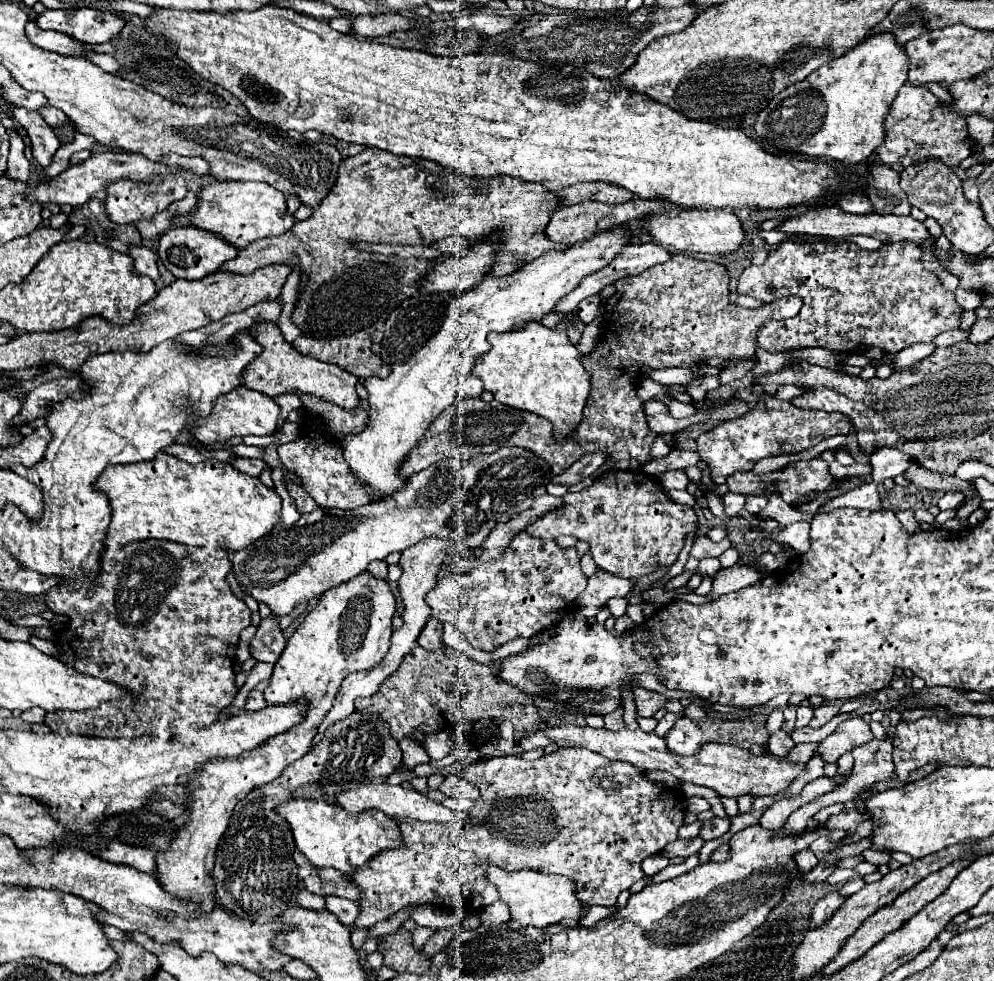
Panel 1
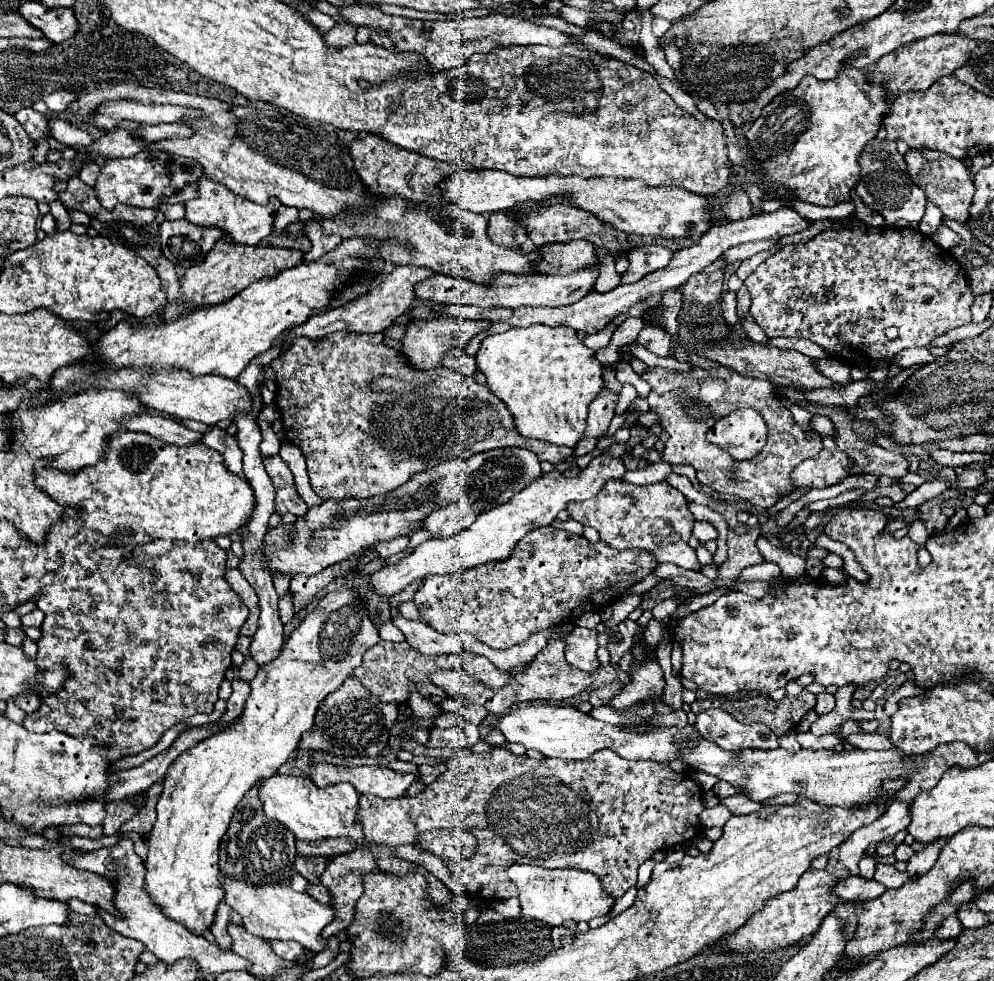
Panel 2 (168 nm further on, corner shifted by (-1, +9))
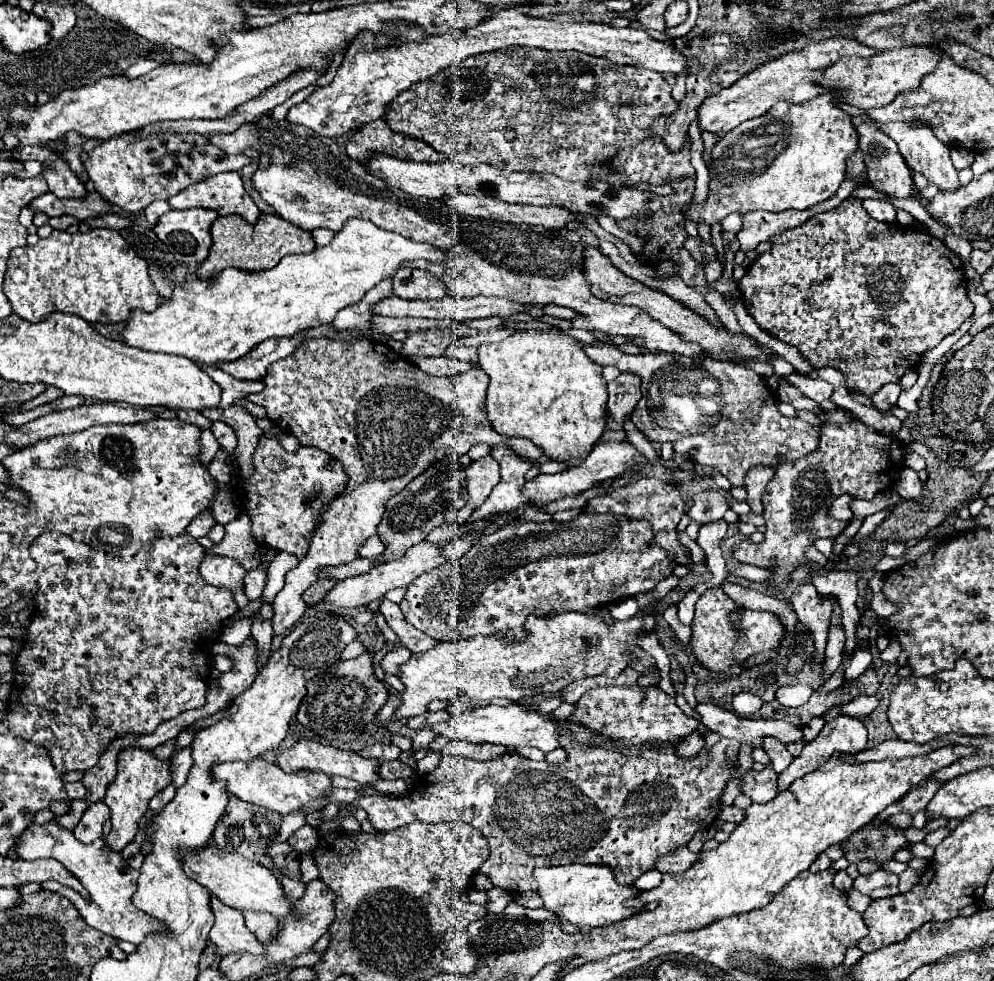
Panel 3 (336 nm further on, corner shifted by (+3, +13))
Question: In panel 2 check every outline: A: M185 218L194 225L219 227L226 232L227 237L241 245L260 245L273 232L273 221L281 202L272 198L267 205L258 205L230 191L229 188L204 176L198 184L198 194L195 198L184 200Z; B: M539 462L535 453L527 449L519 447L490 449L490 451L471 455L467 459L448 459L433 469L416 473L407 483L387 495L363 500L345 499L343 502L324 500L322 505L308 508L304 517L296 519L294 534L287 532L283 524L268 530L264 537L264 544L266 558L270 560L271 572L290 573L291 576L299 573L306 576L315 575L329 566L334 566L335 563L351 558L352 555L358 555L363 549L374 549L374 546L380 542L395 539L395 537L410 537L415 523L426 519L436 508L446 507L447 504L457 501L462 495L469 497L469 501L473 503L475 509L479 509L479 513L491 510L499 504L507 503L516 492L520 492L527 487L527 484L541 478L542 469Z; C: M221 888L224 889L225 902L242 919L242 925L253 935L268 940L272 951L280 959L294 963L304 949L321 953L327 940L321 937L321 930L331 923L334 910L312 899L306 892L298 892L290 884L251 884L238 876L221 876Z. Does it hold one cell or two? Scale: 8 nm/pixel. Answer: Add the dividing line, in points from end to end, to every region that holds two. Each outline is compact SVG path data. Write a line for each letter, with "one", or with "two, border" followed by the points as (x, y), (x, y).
A: one
B: one
C: two, border (268, 940), (271, 938), (292, 939), (304, 948)

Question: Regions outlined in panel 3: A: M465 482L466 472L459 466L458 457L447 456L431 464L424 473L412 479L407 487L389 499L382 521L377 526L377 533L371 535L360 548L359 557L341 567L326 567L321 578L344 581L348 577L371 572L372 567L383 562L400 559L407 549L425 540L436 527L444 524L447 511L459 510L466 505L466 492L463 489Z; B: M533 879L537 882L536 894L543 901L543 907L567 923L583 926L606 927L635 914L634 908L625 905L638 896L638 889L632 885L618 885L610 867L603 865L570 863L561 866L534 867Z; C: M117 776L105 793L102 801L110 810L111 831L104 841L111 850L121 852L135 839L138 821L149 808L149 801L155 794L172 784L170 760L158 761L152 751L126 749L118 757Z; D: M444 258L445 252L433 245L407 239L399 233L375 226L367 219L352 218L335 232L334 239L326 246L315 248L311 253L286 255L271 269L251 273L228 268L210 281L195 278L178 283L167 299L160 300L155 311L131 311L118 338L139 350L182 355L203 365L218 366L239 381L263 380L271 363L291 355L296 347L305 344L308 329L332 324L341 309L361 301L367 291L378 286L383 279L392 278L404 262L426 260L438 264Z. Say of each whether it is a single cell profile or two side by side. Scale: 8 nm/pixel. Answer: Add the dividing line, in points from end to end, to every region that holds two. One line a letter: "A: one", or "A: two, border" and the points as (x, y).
A: two, border (375, 534), (385, 546), (382, 554), (373, 558), (359, 556)
B: one
C: one
D: two, border (307, 329), (285, 337), (268, 337), (235, 361), (223, 361), (217, 365)

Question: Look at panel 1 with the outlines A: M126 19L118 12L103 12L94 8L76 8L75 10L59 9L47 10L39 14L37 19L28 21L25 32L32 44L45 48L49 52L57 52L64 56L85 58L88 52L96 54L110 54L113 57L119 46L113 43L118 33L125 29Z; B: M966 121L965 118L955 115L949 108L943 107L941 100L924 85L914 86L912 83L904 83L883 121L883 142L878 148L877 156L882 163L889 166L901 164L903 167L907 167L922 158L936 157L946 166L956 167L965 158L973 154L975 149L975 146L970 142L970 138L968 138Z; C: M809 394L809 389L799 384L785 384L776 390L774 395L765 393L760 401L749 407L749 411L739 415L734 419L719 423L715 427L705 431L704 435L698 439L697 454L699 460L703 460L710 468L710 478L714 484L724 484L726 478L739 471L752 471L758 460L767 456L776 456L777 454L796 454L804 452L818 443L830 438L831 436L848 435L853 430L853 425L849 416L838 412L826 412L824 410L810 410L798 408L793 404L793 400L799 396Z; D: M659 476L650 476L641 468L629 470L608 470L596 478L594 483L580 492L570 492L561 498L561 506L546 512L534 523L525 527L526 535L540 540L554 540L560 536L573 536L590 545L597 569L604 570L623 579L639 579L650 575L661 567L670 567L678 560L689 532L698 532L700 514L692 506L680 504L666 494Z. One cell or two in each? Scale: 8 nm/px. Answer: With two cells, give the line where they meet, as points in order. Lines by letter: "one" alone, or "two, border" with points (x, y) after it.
A: two, border (35, 21), (44, 29), (61, 31), (86, 43), (112, 41)
B: one
C: one
D: one

